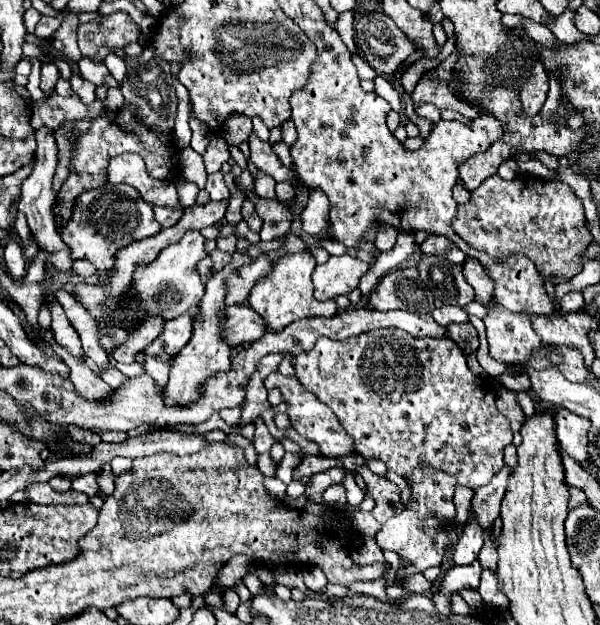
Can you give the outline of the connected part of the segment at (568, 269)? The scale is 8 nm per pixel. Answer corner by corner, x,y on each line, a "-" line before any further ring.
494,174
472,192
468,204
458,206
452,228
470,246
490,256
506,256
510,252
526,254
534,260
544,280
560,284
582,270
580,252
584,248
584,234
580,228
584,224
584,206
568,184
560,180
548,182
528,174
504,180

